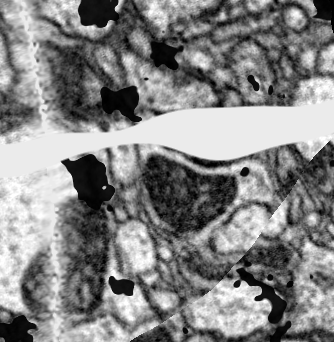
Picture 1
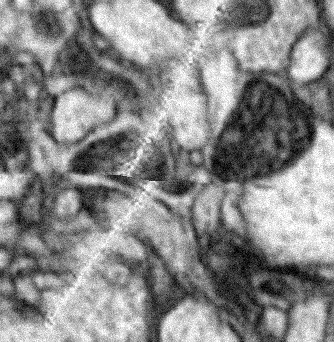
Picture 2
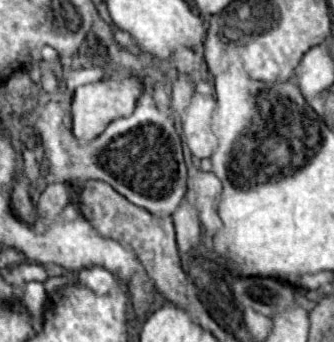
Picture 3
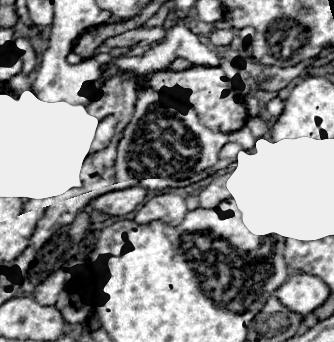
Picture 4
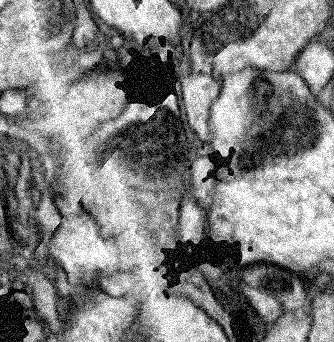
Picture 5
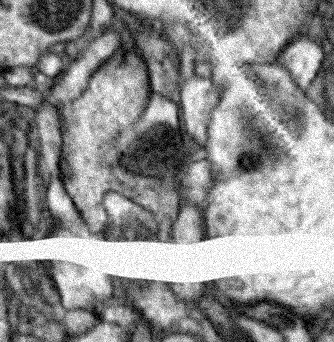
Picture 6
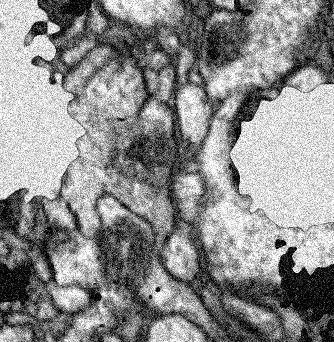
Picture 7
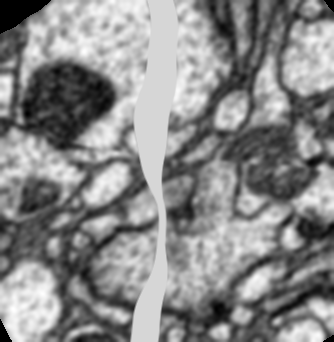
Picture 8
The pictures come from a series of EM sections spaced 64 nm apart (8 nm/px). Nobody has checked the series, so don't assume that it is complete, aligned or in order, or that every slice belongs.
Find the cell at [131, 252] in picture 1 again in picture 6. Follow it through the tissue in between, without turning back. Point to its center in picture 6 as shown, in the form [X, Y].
[200, 99]

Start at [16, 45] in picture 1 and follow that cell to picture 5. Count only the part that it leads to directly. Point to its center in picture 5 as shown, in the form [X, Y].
[268, 307]

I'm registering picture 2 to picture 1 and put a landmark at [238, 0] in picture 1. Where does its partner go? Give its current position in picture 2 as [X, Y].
[51, 290]

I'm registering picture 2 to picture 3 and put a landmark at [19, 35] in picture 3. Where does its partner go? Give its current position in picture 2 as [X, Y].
[0, 41]

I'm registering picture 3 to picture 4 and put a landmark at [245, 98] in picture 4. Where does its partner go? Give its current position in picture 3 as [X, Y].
[112, 68]

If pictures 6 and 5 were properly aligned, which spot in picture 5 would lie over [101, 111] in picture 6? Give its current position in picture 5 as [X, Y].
[82, 113]

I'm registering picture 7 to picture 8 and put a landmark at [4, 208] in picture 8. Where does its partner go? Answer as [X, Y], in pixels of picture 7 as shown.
[226, 16]

